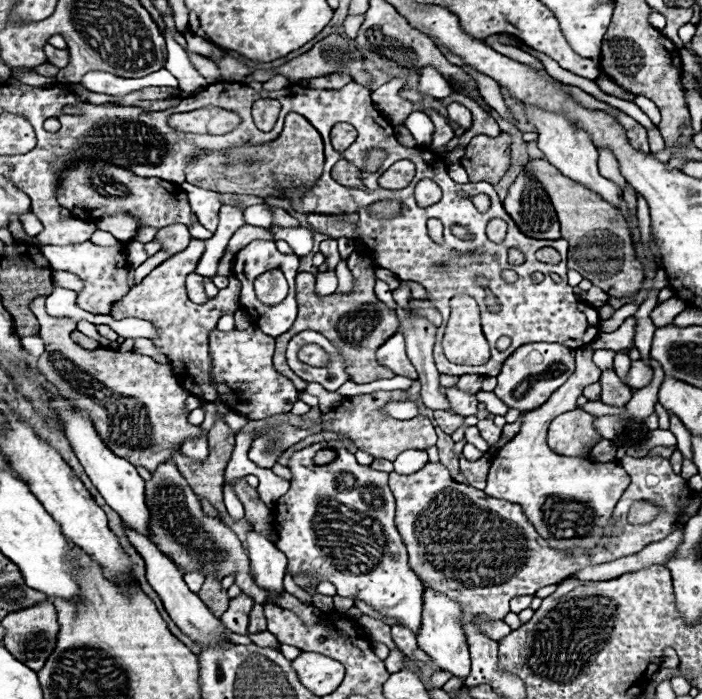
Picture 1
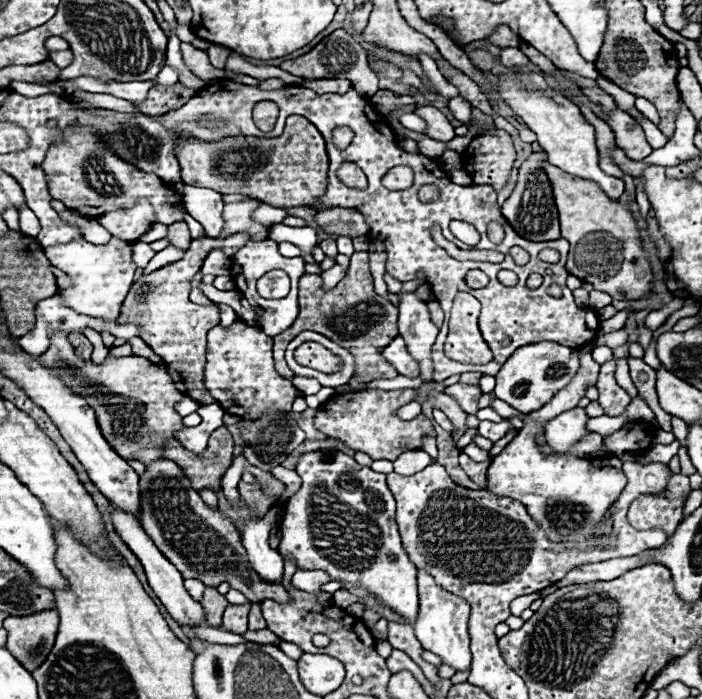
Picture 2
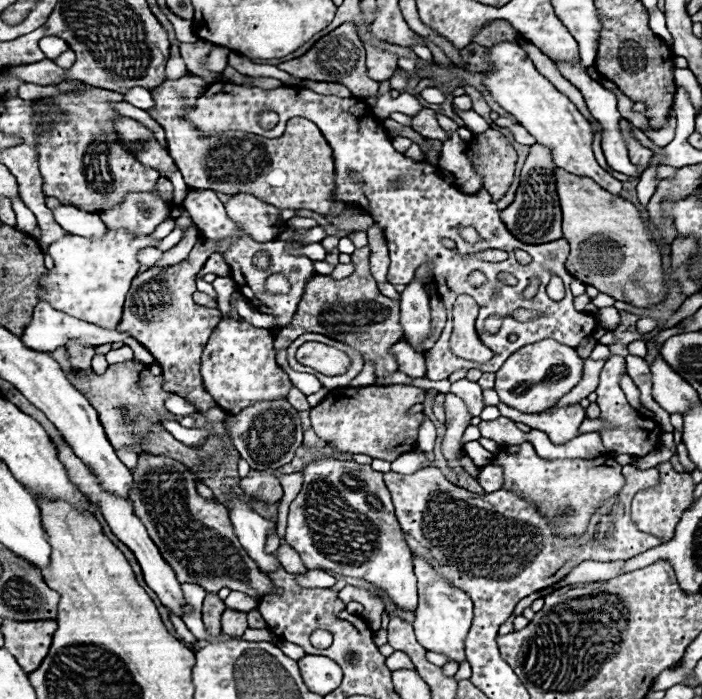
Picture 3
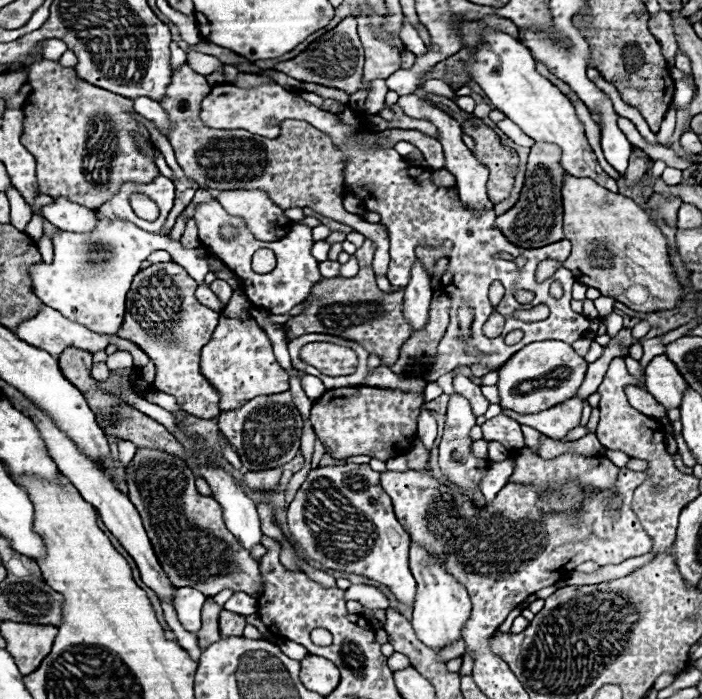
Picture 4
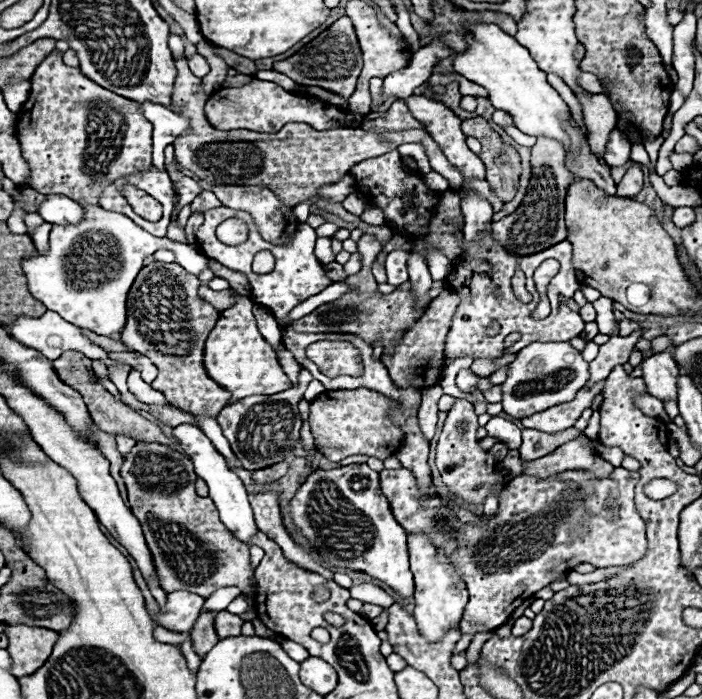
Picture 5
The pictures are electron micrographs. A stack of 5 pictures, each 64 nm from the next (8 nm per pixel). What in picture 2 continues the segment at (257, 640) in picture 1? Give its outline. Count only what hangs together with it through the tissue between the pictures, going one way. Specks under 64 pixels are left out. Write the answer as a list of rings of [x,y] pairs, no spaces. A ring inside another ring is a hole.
[[[248,630],[244,634],[244,638],[248,642],[256,642],[256,644],[274,644],[274,646],[280,644],[280,638],[276,634],[272,634],[270,630]]]

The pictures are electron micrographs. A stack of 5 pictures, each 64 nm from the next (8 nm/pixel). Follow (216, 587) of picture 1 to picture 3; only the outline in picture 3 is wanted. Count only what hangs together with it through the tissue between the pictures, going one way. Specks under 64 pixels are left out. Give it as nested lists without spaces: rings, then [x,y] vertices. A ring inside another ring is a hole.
[[[206,594],[204,606],[202,606],[202,620],[204,620],[208,634],[212,634],[212,636],[220,634],[220,616],[224,610],[226,610],[226,606],[216,594]]]

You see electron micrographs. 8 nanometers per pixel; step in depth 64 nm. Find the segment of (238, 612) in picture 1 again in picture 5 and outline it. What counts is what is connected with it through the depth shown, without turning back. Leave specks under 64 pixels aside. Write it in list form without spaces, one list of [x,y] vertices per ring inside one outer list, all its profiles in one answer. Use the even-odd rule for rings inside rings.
[[[226,610],[218,612],[216,614],[216,632],[218,632],[218,638],[224,638],[224,636],[240,636],[240,628],[242,628],[244,620],[236,614],[230,614]]]

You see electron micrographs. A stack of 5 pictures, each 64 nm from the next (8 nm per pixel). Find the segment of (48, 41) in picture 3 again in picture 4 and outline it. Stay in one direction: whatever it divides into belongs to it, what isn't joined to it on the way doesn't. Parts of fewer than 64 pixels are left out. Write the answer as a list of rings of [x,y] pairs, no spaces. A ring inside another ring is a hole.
[[[58,38],[44,40],[44,58],[48,58],[48,60],[58,60],[66,50],[68,50],[66,44]]]

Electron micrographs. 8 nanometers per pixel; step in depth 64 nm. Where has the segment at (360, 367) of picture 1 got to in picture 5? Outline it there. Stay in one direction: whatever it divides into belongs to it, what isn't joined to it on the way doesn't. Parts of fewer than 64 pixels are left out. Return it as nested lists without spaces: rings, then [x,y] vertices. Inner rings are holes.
[[[364,234],[358,240],[358,250],[362,252],[364,268],[358,274],[348,276],[344,280],[354,290],[346,292],[342,298],[338,298],[338,300],[334,300],[330,304],[318,306],[312,314],[296,320],[292,324],[292,328],[296,332],[348,332],[348,334],[360,336],[362,340],[368,340],[368,344],[372,344],[376,338],[380,338],[382,346],[386,350],[390,350],[396,344],[396,340],[400,340],[402,332],[406,332],[418,318],[418,314],[416,314],[416,298],[414,298],[412,290],[410,290],[410,282],[404,282],[392,294],[386,294],[386,296],[378,294],[378,284],[376,284],[376,280],[374,280],[374,276],[370,272],[372,262],[376,260],[378,252],[382,250],[382,244],[376,240],[376,236]]]

